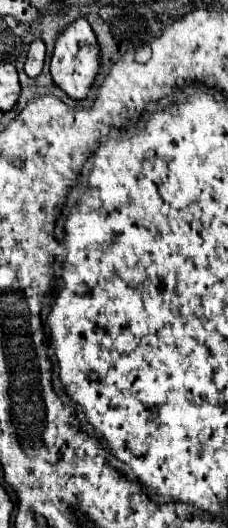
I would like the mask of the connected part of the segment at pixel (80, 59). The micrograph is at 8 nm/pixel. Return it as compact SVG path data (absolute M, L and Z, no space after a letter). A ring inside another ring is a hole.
M76 19L68 29L62 31L62 35L56 41L56 49L52 55L52 63L50 63L50 73L54 83L70 97L76 101L86 99L98 69L100 69L100 47L98 47L98 39L90 27L90 23L86 19Z

